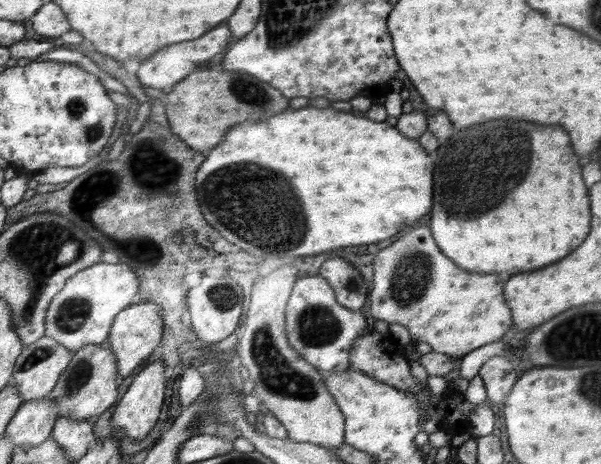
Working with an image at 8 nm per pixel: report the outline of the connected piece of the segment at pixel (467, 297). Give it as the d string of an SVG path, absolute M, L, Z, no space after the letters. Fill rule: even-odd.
M428 221L379 252L373 258L373 270L369 312L376 320L406 326L415 344L423 342L433 351L456 359L485 344L499 342L513 328L511 310L503 300L505 276L461 270L437 246Z

